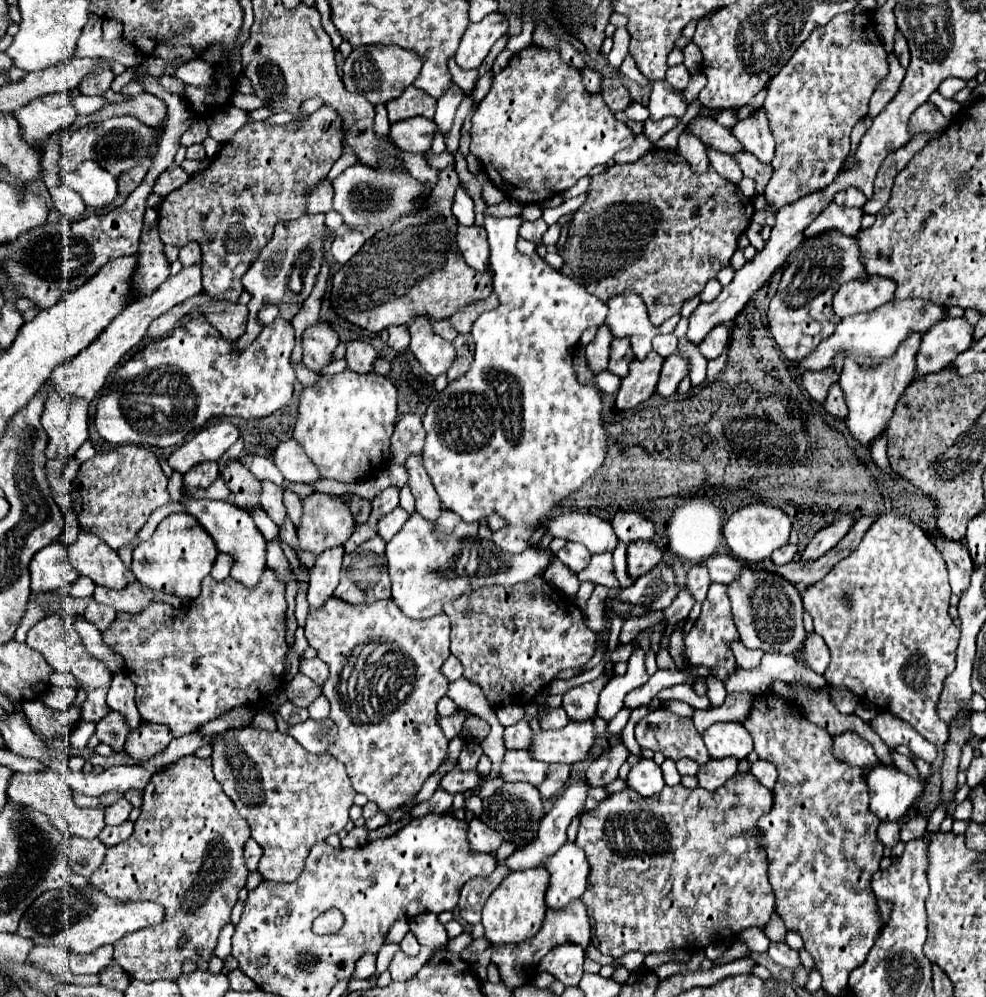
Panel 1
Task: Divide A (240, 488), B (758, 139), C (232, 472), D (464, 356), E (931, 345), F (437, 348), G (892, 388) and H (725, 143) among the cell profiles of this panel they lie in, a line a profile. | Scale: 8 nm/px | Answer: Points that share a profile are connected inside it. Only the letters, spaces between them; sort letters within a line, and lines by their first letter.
A C
B
D
E
F
G
H

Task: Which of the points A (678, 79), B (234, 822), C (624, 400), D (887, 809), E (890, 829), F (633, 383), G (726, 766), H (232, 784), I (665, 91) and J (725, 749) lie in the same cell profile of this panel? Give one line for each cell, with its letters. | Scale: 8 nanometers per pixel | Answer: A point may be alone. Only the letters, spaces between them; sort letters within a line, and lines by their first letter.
A
B
C F
D
E
G
H
I
J

